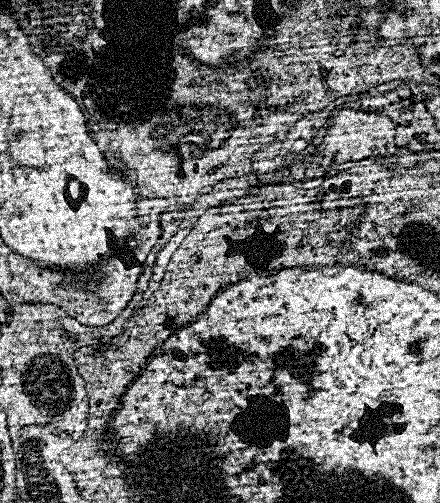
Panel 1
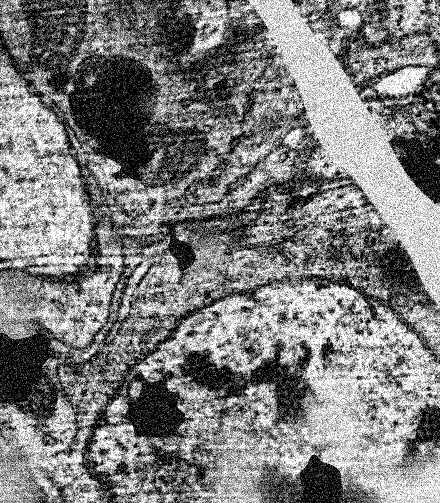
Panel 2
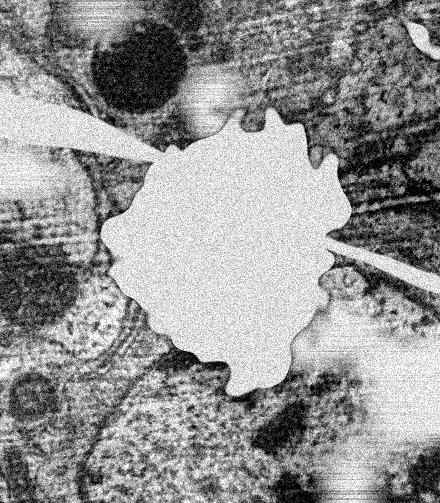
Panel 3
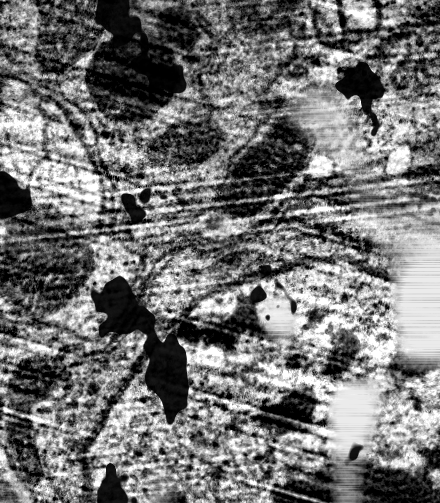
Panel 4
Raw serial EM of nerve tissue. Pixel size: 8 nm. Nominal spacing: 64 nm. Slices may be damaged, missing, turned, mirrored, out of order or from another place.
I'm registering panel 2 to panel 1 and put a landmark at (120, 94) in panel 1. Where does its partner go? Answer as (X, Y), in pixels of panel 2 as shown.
(102, 110)

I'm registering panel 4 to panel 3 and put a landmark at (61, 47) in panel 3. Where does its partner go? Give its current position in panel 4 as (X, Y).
(55, 64)

